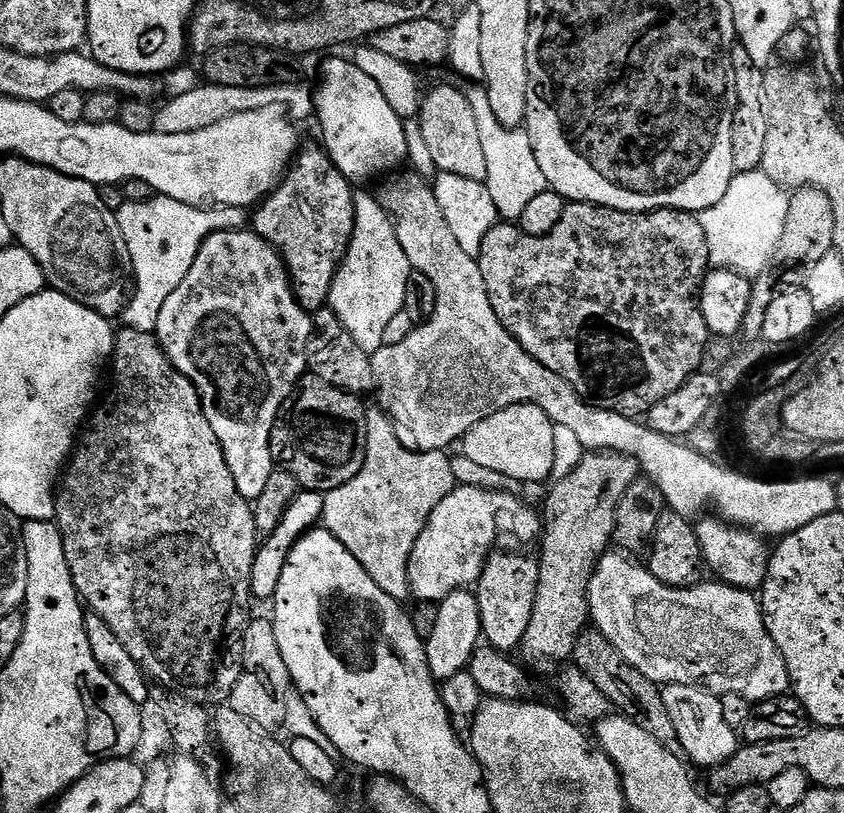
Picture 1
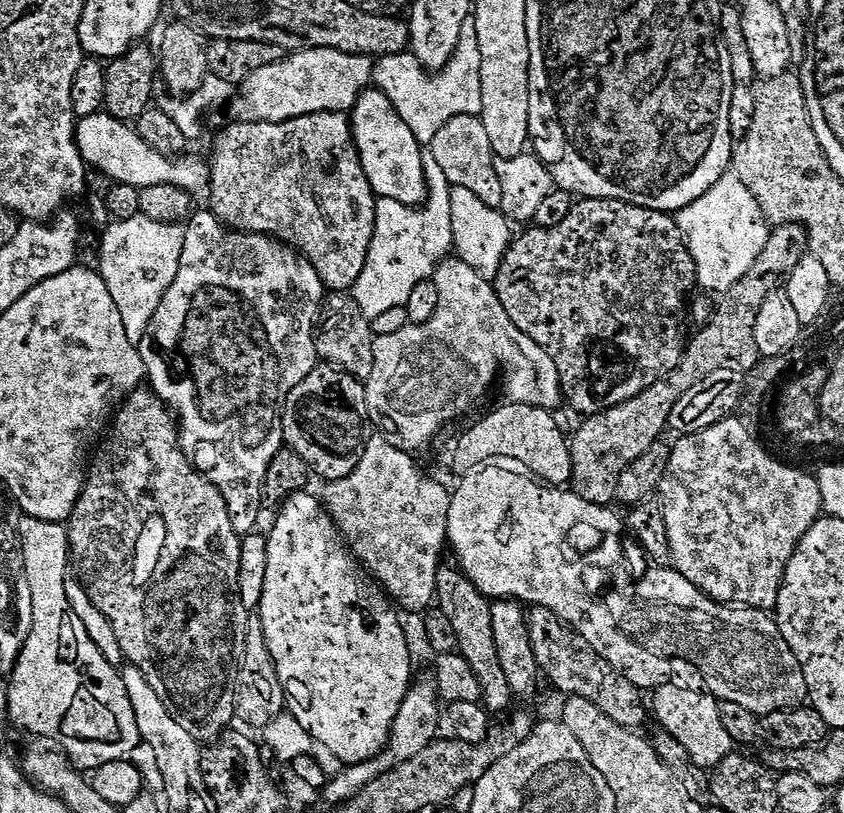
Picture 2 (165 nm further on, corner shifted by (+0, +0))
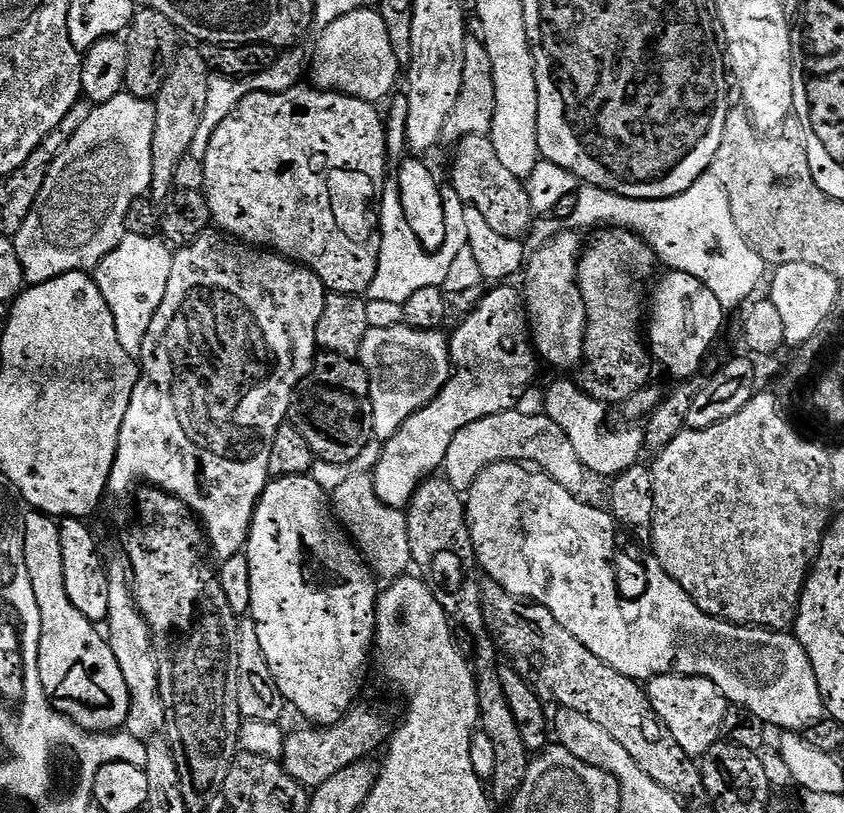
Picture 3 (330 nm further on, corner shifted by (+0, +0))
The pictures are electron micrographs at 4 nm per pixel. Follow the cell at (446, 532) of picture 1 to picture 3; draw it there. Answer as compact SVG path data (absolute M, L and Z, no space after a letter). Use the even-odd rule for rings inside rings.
M503 460L497 464L491 464L488 468L483 468L466 493L468 529L472 532L472 545L476 551L476 562L479 571L487 579L497 583L498 586L504 587L509 594L519 597L520 600L525 602L538 603L546 610L550 610L551 614L554 614L554 618L566 630L570 630L570 634L574 634L574 638L578 638L578 642L582 642L582 646L586 646L586 650L590 650L590 654L594 654L594 658L602 658L602 662L606 662L606 666L618 670L618 674L622 674L626 678L637 682L647 682L653 680L655 676L701 676L707 680L712 680L714 686L718 686L718 690L722 690L722 694L728 699L729 705L745 708L751 714L756 714L764 725L780 728L779 730L784 732L799 733L801 730L807 730L818 721L825 719L824 699L818 690L818 678L814 678L814 666L810 666L810 658L806 654L806 650L791 631L774 632L771 628L731 624L728 620L719 620L710 614L706 614L694 603L690 598L690 594L686 594L686 590L682 590L682 586L678 586L678 582L669 580L662 570L658 558L651 554L645 555L644 560L644 576L648 579L648 585L645 586L644 593L641 596L639 593L629 604L616 600L616 591L612 588L612 571L608 568L608 556L612 556L612 535L618 531L618 525L612 519L611 511L605 510L603 507L601 507L602 509L595 508L594 505L587 504L586 501L580 499L584 498L581 498L575 492L566 490L566 486L554 482L554 478L550 478L544 472L533 470L531 467L515 460Z

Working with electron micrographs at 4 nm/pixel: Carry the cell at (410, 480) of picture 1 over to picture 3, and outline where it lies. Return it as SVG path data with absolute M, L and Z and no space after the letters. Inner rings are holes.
M371 475L346 477L330 492L330 508L352 543L360 549L368 567L381 581L399 580L413 567L408 517L403 511L384 505L376 497L375 482Z

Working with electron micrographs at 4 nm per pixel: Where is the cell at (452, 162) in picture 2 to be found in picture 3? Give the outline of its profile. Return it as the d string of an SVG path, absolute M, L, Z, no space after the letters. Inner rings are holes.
M491 135L468 136L455 145L450 187L455 190L461 205L477 208L487 224L506 238L520 240L531 228L534 213L521 177L510 174L494 154Z

